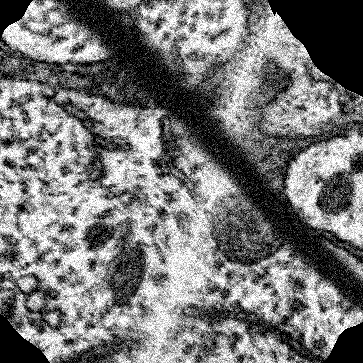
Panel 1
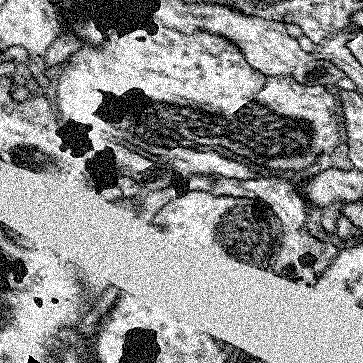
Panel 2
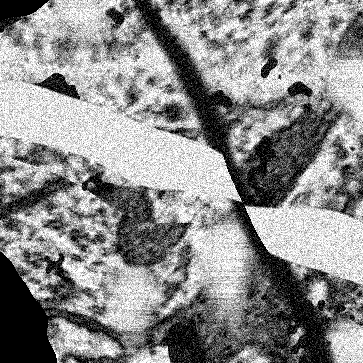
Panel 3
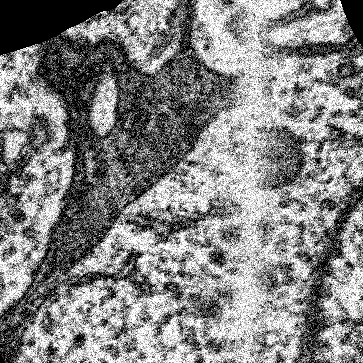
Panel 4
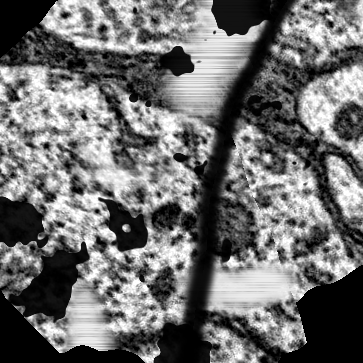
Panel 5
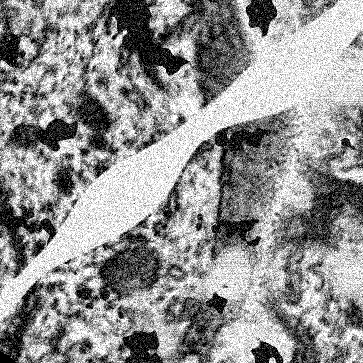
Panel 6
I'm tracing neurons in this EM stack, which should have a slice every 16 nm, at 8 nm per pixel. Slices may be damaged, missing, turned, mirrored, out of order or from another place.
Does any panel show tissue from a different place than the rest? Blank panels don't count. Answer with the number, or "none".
2

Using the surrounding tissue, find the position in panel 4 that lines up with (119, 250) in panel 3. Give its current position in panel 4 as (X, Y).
(297, 139)

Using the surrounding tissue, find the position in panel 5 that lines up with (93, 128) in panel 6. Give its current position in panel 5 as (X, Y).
(177, 221)

